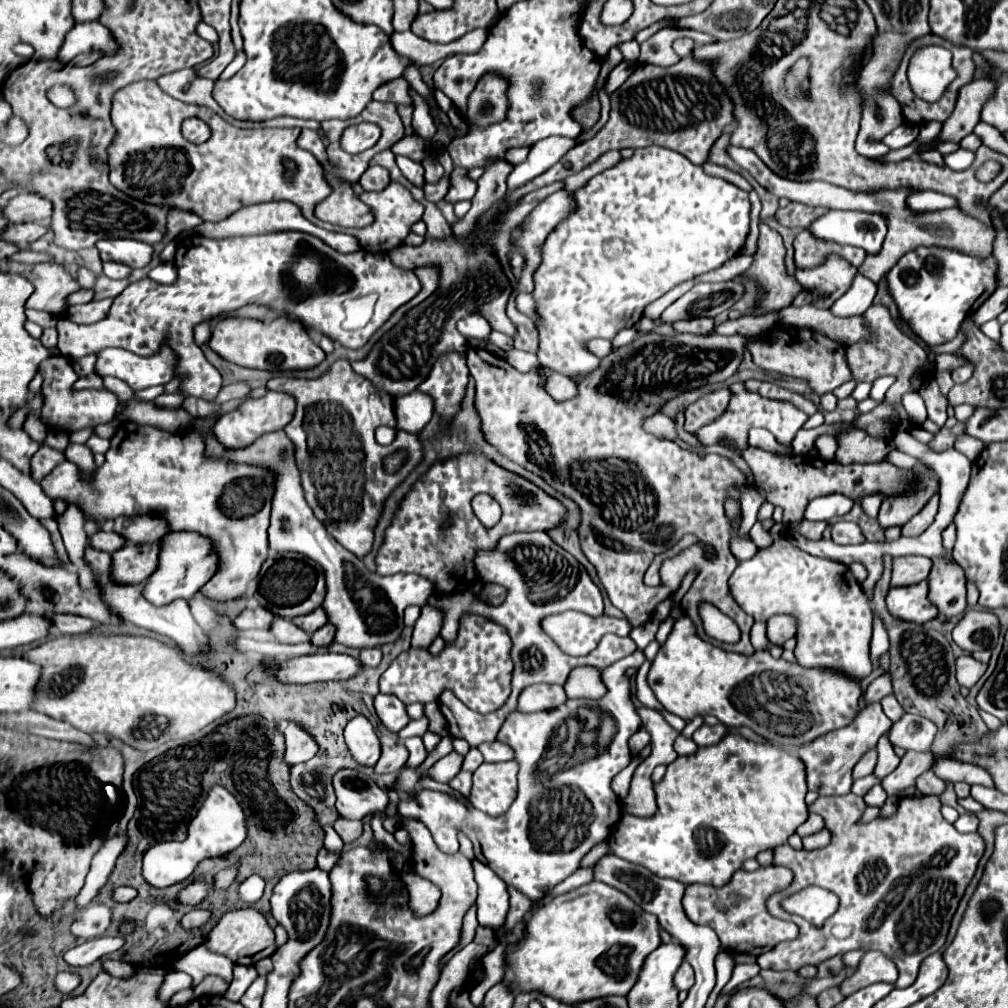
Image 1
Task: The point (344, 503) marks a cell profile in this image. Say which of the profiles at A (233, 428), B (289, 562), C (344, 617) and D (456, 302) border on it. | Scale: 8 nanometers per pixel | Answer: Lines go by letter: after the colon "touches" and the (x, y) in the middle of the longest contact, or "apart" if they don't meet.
A: touches (290, 396)
B: apart
C: touches (308, 503)
D: touches (370, 381)

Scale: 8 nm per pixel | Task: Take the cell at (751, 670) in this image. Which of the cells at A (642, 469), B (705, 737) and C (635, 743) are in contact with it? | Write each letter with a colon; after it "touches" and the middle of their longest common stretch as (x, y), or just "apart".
A: touches (711, 641)
B: touches (725, 725)
C: apart

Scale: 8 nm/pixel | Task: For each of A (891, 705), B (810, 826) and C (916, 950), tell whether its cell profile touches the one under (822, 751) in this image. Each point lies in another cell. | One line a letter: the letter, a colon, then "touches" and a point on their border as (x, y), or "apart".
A: touches (884, 712)
B: apart
C: touches (833, 795)

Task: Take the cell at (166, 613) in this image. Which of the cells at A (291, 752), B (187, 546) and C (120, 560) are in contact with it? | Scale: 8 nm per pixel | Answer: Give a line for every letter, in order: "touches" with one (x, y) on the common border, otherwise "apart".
A: apart
B: touches (154, 603)
C: touches (113, 579)

